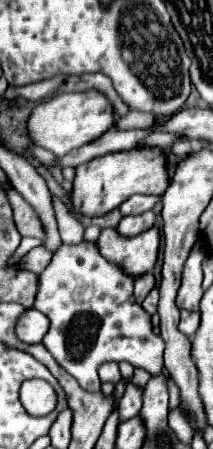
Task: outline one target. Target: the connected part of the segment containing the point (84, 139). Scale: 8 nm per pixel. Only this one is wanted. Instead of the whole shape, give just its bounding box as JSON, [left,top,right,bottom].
[28,92,116,156]

